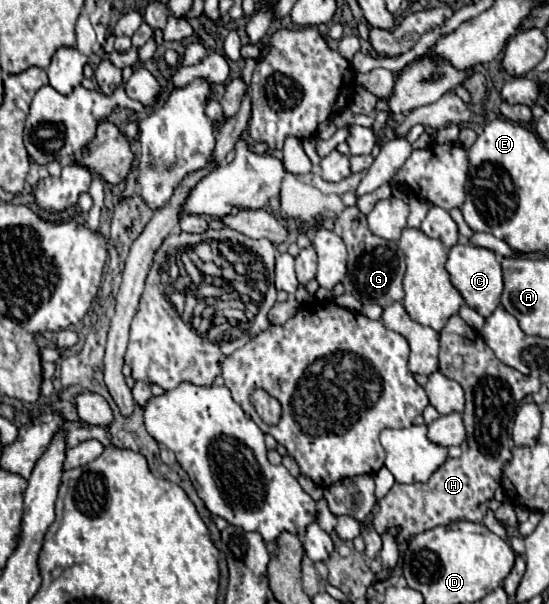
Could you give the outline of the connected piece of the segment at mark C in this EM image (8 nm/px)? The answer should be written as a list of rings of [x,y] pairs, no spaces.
[[[458,242],[448,252],[446,270],[452,276],[452,284],[458,288],[458,292],[464,296],[466,304],[472,310],[476,310],[484,318],[488,318],[496,310],[496,306],[500,304],[500,294],[502,294],[502,268],[492,250]]]

